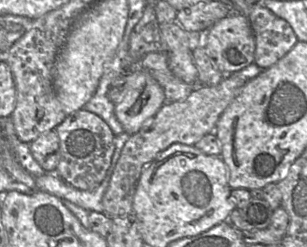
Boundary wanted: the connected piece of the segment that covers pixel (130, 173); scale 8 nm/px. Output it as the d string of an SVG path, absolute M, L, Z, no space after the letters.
M225 75L217 85L199 85L186 99L165 103L123 146L102 198L103 213L111 219L133 213L132 202L136 186L145 166L174 143L195 145L204 135L213 133L219 117L248 80L235 75Z

